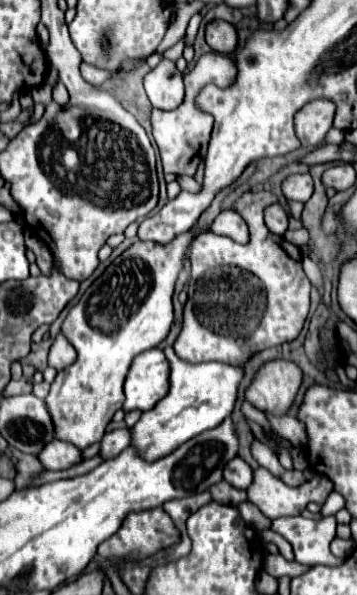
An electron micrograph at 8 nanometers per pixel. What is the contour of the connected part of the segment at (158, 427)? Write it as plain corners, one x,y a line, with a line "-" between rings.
173,347
164,349
166,359
170,361
170,389
164,399
160,399
154,409
142,413
140,421
130,429
132,445
138,447
142,457
148,461
160,459
172,453
176,447
188,439
214,429
220,425
234,409
238,399
238,387
244,379
246,365
228,365
228,363
188,363
174,353

